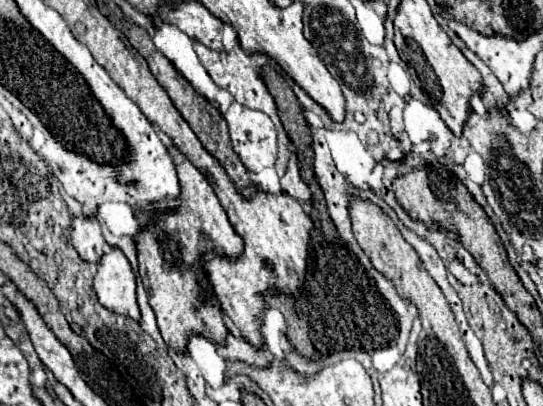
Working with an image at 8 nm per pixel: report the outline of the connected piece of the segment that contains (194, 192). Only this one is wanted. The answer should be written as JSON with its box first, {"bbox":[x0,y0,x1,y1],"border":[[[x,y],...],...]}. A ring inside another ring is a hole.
{"bbox":[138,146,244,354],"border":[[[172,146],[172,158],[182,186],[182,204],[176,214],[156,218],[154,224],[148,224],[140,230],[138,274],[148,292],[150,306],[156,312],[164,342],[180,354],[186,350],[186,344],[192,336],[204,336],[214,344],[226,340],[228,326],[222,318],[220,302],[212,294],[210,280],[198,262],[206,254],[238,256],[244,248],[244,242],[232,228],[224,208],[220,206],[208,180],[204,180],[202,172],[192,166],[176,146]]]}

